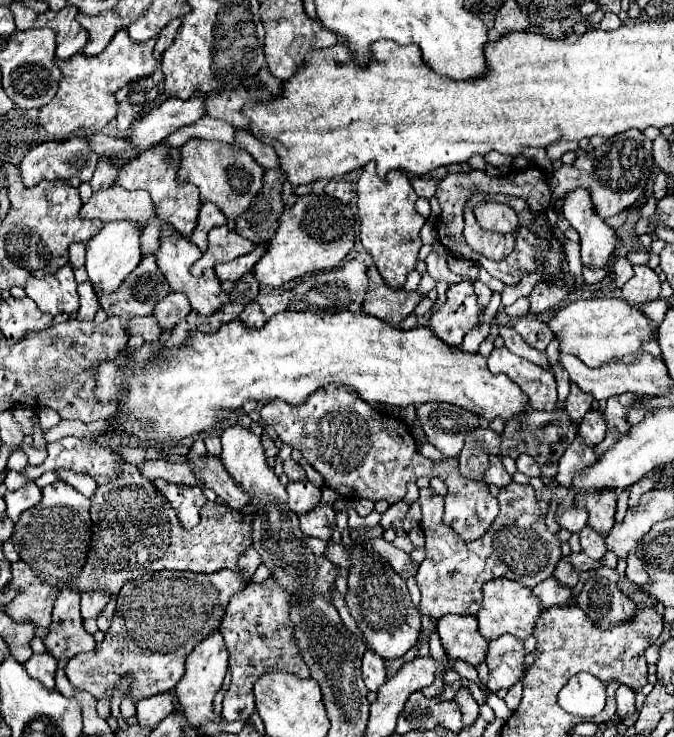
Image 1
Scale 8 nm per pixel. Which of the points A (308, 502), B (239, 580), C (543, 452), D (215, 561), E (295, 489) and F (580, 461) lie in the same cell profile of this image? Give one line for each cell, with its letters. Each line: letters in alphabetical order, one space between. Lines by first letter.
A E
B
C
D
F

